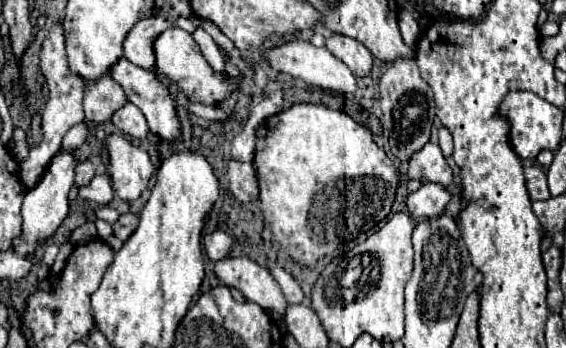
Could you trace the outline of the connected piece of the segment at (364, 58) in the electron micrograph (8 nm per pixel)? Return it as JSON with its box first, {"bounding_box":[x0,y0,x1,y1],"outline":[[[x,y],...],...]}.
{"bounding_box":[326,34,372,76],"outline":[[[332,34],[328,40],[326,40],[326,48],[336,56],[340,58],[350,70],[354,76],[370,76],[372,72],[372,54],[370,50],[354,40],[354,38],[348,38],[348,36],[342,36],[342,34]]]}

